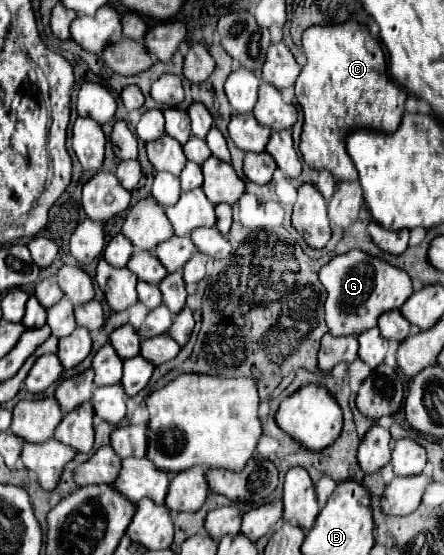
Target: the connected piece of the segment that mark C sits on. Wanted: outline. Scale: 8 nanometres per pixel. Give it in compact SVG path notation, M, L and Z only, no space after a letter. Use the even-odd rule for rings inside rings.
M347 20L331 26L311 26L303 32L307 64L295 82L295 98L303 110L299 152L315 170L329 170L335 180L357 180L345 150L345 138L357 128L395 132L401 124L407 94L387 76L385 52L367 26Z

